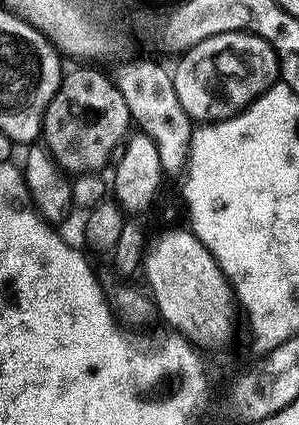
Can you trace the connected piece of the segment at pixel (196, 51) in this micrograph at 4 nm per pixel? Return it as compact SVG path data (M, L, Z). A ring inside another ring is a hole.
M254 32L215 34L196 44L178 60L181 61L178 62L177 68L172 69L175 94L179 94L183 110L197 122L216 122L224 120L227 116L236 115L279 80L277 52L262 36L257 36Z

